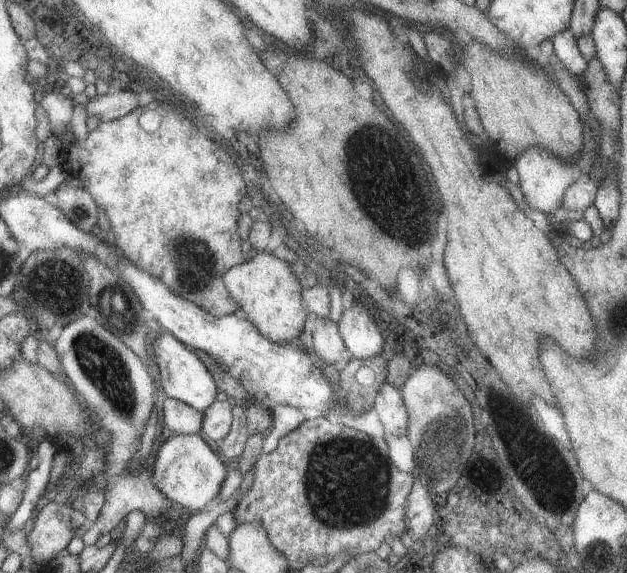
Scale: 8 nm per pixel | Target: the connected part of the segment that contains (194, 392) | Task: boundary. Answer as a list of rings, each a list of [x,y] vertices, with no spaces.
[[[164,329],[154,338],[152,344],[161,374],[161,386],[168,397],[191,404],[202,412],[218,400],[219,384],[194,349],[186,346],[186,343],[182,342],[175,334]]]

